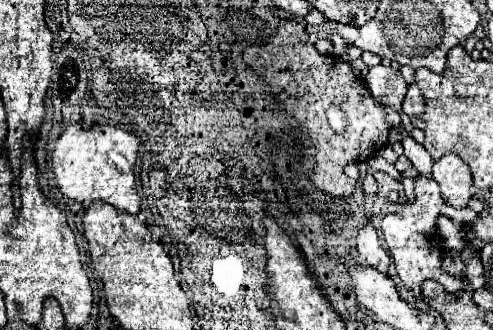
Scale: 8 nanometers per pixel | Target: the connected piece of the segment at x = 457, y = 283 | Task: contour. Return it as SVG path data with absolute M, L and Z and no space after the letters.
M416 177L416 201L412 205L406 203L402 211L398 211L394 215L386 215L382 219L382 233L384 233L384 239L388 243L390 255L396 263L396 273L408 289L412 289L414 285L420 285L426 279L440 281L440 285L450 289L450 293L464 289L464 281L460 277L446 275L442 271L442 265L440 265L440 257L444 253L442 245L438 241L438 233L436 233L436 219L440 213L452 215L452 221L456 221L460 225L470 225L476 219L476 213L468 207L454 209L454 207L446 205L442 195L440 195L438 183L432 177Z

